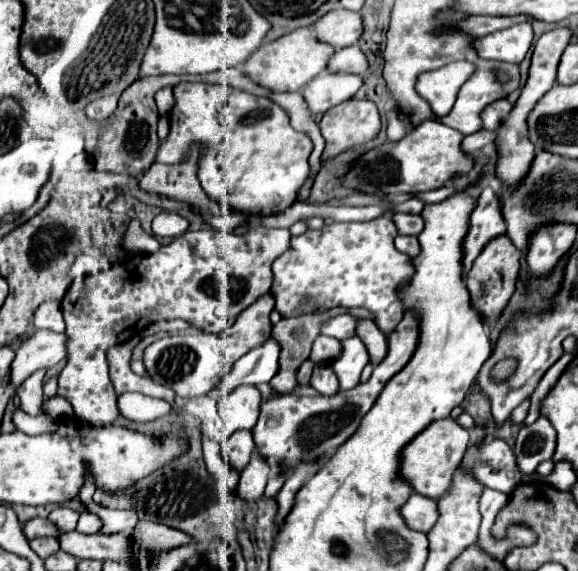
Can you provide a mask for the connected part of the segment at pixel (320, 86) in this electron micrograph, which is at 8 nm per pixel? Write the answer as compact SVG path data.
M320 73L306 85L302 91L302 97L308 103L308 111L312 115L322 115L330 107L354 97L354 93L360 89L362 77L360 75L348 75L348 73Z

